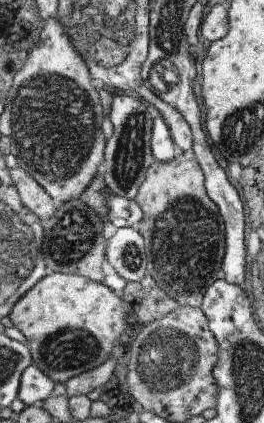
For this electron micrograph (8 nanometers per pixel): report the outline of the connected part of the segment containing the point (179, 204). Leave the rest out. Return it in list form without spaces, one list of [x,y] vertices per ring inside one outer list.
[[[182,154],[169,162],[155,161],[148,166],[144,181],[133,200],[142,212],[142,219],[136,228],[143,237],[148,274],[178,305],[199,308],[206,288],[218,277],[224,249],[224,227],[219,209],[206,195],[198,162],[190,157],[185,159]]]

